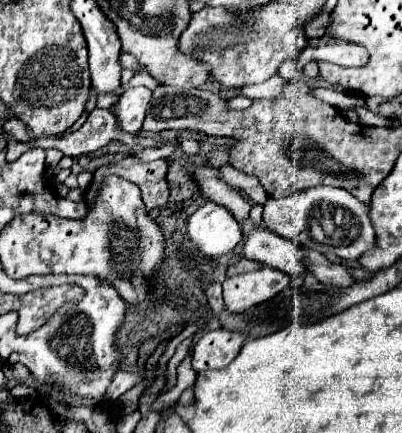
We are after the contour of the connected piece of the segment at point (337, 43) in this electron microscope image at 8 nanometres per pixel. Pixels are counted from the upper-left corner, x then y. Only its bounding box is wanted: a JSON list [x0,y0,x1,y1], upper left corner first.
[297,34,368,70]

